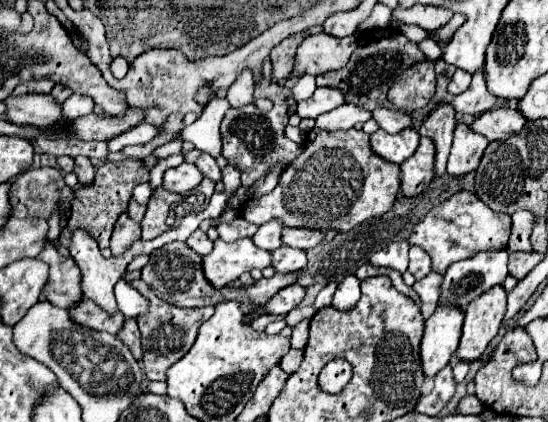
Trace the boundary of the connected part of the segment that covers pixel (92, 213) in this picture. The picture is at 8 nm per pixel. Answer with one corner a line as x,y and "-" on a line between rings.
121,160
121,162
105,162
97,168
95,182
89,188
81,188
75,192
73,204
71,204
71,216
69,216
69,228
83,228
95,236
99,242
101,254
105,258
111,256
109,250
109,236
113,232
113,226
121,212
127,210
127,202
133,194
133,188
141,182
149,182
149,170
141,160

